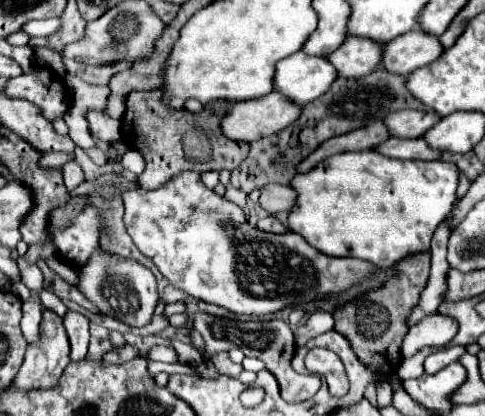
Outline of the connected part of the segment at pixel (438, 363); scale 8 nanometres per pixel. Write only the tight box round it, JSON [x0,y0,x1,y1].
[424,346,466,374]

